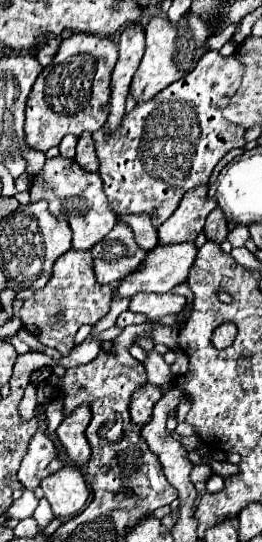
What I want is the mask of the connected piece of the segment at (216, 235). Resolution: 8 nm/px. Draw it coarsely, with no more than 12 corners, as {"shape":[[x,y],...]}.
{"shape":[[219,208],[207,216],[203,234],[209,242],[227,240],[229,228]]}

